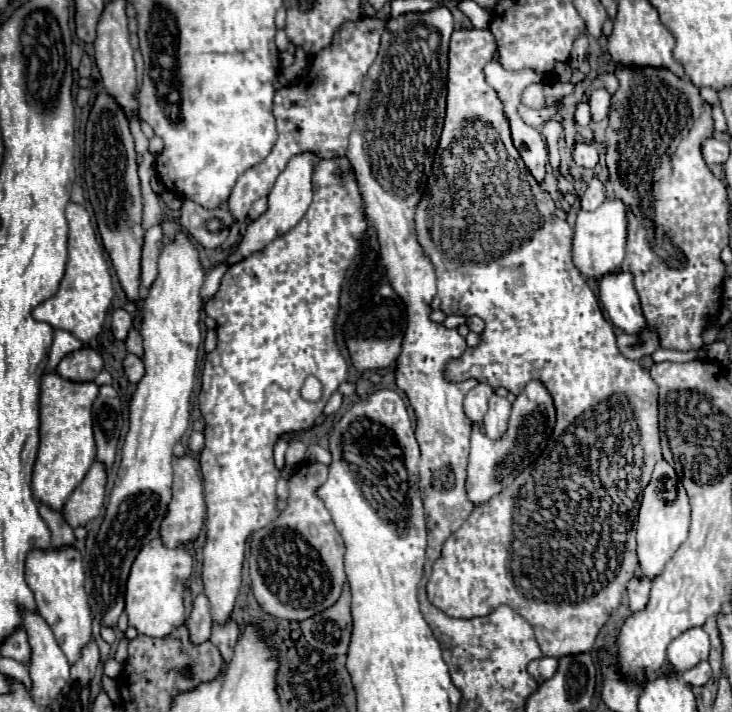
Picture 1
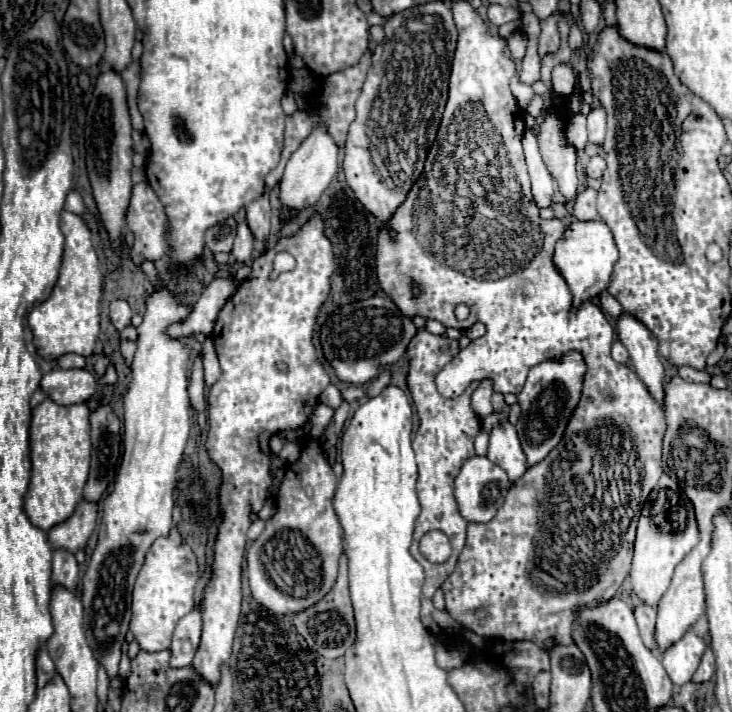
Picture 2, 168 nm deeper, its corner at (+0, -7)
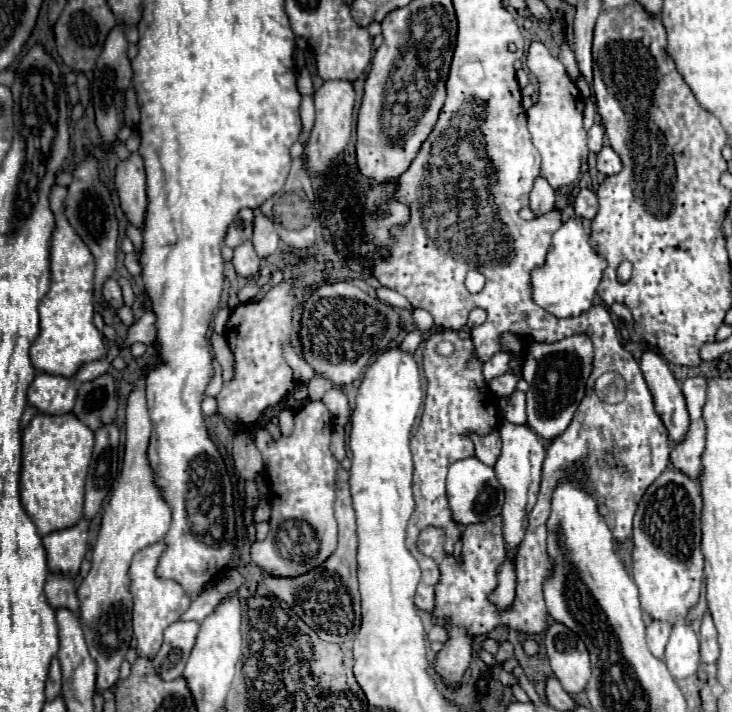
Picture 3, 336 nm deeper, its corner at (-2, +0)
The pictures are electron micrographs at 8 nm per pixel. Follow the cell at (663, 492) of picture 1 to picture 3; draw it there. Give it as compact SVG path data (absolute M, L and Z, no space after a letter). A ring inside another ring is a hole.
M666 469L638 503L632 535L632 577L640 591L642 609L652 619L674 621L698 603L704 573L704 555L700 549L702 507L700 485L676 469Z

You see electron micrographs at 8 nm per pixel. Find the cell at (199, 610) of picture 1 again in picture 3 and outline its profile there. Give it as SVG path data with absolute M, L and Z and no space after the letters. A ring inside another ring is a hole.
M176 621L164 631L164 643L154 657L154 667L164 679L176 679L182 675L188 655L194 647L198 633L196 621Z

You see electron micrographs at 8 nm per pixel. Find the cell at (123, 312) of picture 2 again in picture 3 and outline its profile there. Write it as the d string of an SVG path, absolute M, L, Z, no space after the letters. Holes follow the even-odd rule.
M108 279L106 283L104 283L104 299L110 303L110 307L114 307L114 309L120 309L122 305L124 305L124 301L122 301L122 289L120 289L120 285L118 285L118 281L116 279Z

